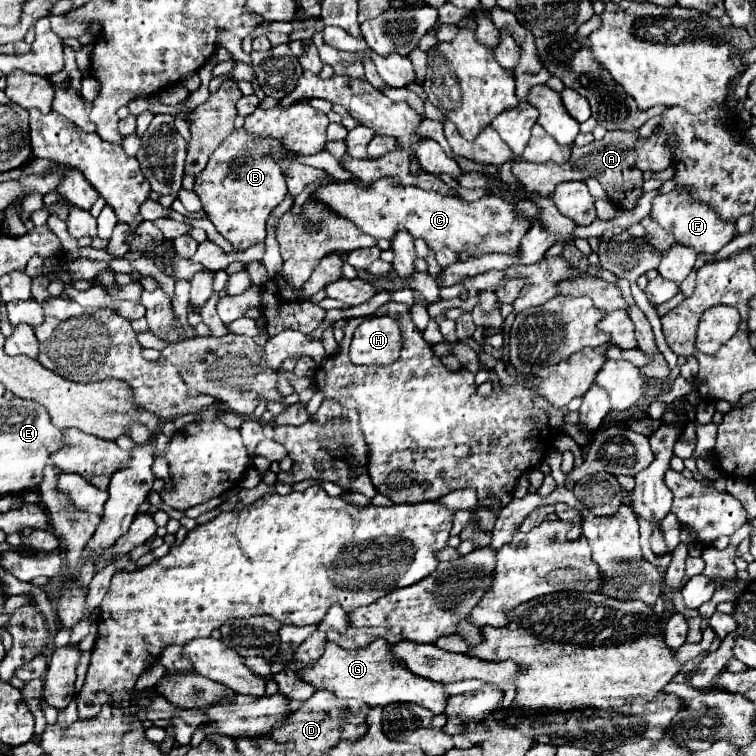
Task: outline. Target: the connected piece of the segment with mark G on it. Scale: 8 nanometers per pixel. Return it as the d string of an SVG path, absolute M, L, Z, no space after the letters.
M376 639L364 649L344 649L328 641L322 657L298 669L296 675L302 683L310 683L316 691L330 691L340 699L362 699L368 703L368 707L386 707L390 703L410 701L438 715L442 713L448 697L440 683L416 677L410 671L402 669L402 665L394 665L394 661L390 661L390 645L384 639Z

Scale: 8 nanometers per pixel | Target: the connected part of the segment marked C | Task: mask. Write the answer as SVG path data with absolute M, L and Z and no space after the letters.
M392 177L376 179L370 185L360 183L328 183L312 193L312 199L332 213L352 221L362 233L376 239L388 239L394 229L406 229L412 237L424 239L434 251L442 245L460 253L466 243L478 245L478 257L484 253L510 253L516 255L518 241L530 225L514 215L514 205L498 195L484 195L476 201L466 201L458 193L442 195L414 185L400 185Z

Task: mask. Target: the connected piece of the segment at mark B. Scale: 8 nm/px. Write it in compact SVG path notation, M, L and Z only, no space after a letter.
M236 127L210 155L206 169L196 175L194 193L200 197L208 219L220 235L234 245L234 249L246 251L266 239L266 219L286 197L284 171L288 165L296 163L296 159L298 153L284 149L282 141L276 141L274 137L258 137L244 127Z

